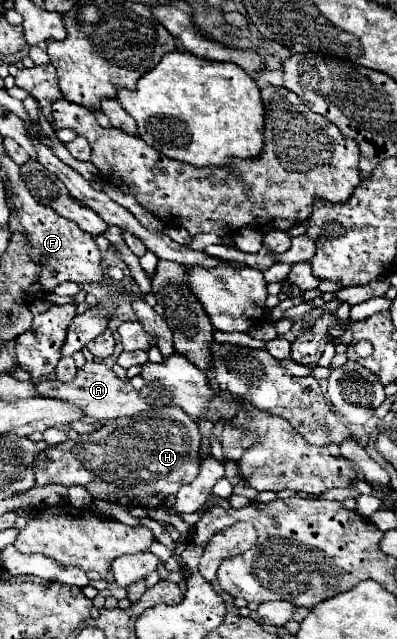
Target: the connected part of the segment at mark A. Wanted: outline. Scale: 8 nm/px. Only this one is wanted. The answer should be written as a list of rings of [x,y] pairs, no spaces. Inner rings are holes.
[[[88,362],[82,370],[78,370],[76,378],[70,384],[60,382],[60,380],[40,380],[36,384],[36,390],[44,398],[58,398],[58,400],[72,402],[72,404],[80,406],[86,412],[86,416],[96,418],[96,420],[134,416],[142,410],[150,410],[150,408],[156,408],[162,404],[158,398],[140,396],[140,392],[130,384],[130,380],[120,380],[112,372],[112,368],[108,368],[104,362]]]

